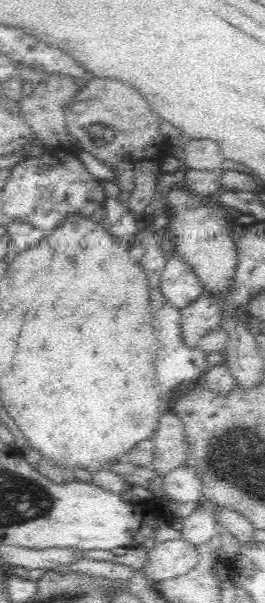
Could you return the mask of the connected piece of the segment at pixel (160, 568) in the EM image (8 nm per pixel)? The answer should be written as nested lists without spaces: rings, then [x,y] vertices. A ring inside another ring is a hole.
[[[183,537],[159,542],[147,552],[149,560],[142,571],[146,577],[155,581],[165,581],[188,574],[196,568],[200,560],[198,546]]]

